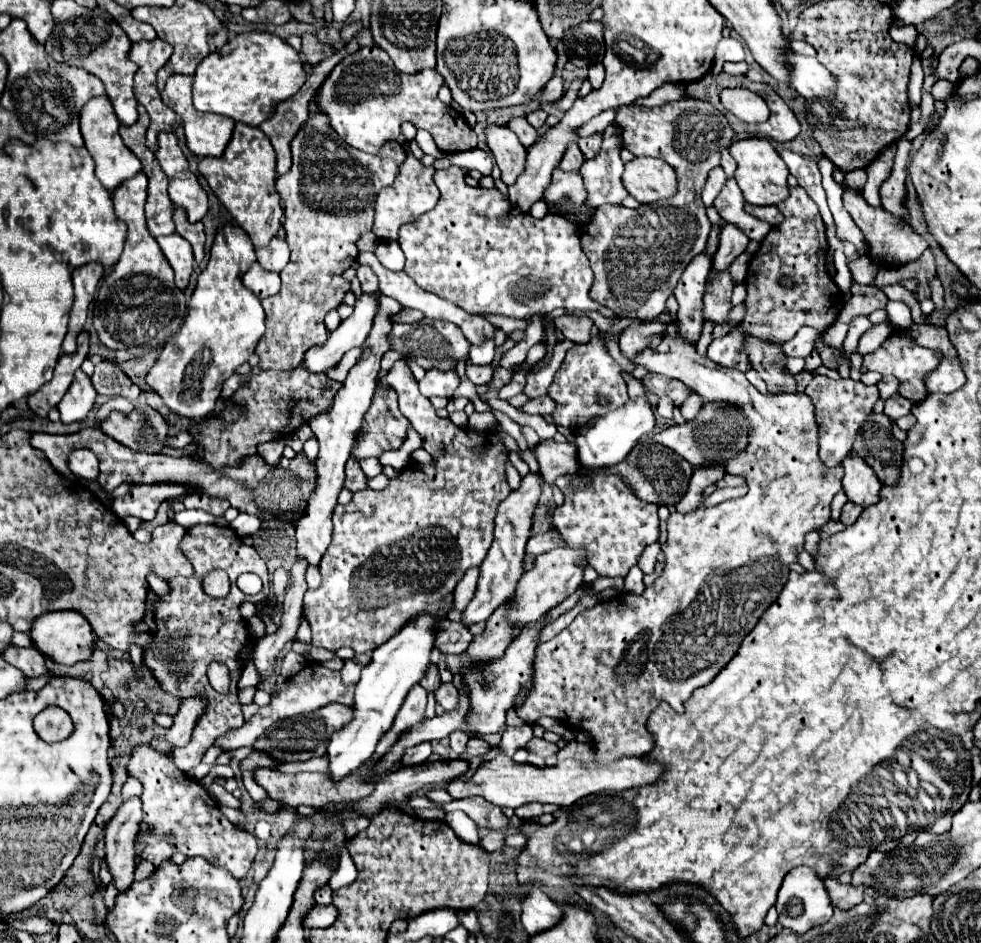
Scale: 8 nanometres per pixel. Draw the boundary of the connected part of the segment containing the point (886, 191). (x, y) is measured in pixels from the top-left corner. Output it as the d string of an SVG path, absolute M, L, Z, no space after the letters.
M902 137L896 143L896 159L894 159L894 167L892 167L892 175L882 183L880 187L880 199L882 199L882 207L886 211L890 211L896 217L902 217L906 221L908 211L904 209L902 201L906 195L906 187L904 181L908 177L908 161L910 161L910 149L912 149L912 141Z

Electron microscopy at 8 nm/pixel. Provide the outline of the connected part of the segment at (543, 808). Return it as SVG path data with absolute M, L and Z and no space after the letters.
M522 805L520 809L516 809L516 815L520 819L532 819L532 817L538 817L538 815L544 815L544 813L556 813L560 807L558 805Z

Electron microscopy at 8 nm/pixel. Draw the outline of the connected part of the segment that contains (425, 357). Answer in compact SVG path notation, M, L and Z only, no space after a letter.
M422 319L418 323L396 323L392 325L390 333L390 349L402 353L404 357L416 361L422 369L440 369L440 371L452 371L460 361L468 361L468 351L470 351L470 341L464 337L462 329L456 327L454 323L446 321L428 321Z

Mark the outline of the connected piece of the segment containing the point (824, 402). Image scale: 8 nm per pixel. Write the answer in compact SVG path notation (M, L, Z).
M814 375L806 387L806 395L812 399L820 423L820 457L826 465L838 465L850 451L862 419L868 419L874 403L878 401L876 385L864 385L854 379L828 379L824 375Z

